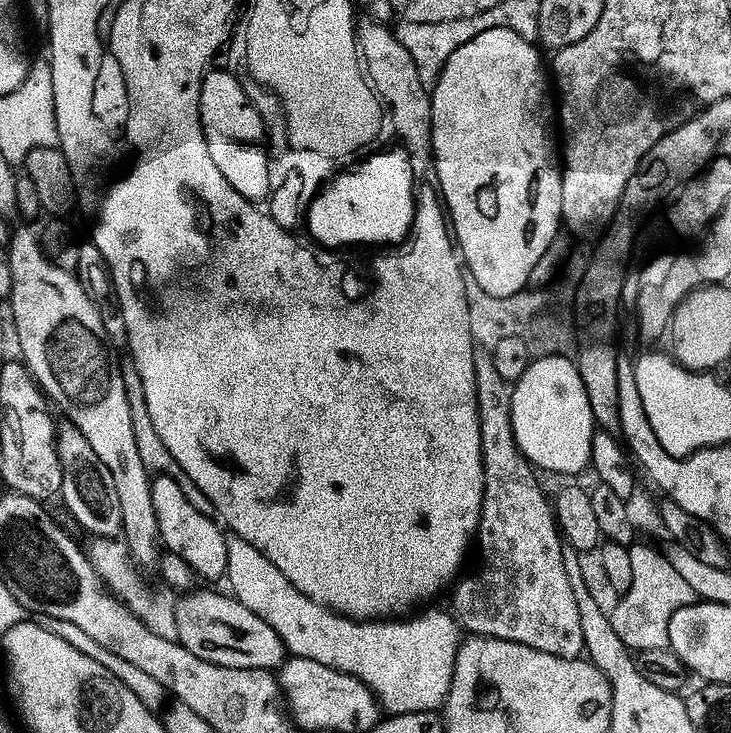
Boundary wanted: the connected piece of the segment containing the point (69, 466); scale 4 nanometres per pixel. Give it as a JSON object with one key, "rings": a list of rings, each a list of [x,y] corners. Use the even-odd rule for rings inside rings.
{"rings":[[[69,422],[56,424],[56,453],[62,466],[62,486],[59,499],[64,499],[68,512],[96,538],[116,538],[122,532],[122,509],[118,503],[118,493],[114,487],[114,477],[106,470],[102,458],[94,454],[90,442],[86,442],[82,430]]]}

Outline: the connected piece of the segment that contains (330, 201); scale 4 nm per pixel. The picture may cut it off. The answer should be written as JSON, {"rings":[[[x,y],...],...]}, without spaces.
{"rings":[[[395,147],[337,173],[313,196],[304,224],[317,245],[328,250],[340,250],[352,244],[388,246],[384,244],[407,237],[413,227],[414,168],[409,151]]]}

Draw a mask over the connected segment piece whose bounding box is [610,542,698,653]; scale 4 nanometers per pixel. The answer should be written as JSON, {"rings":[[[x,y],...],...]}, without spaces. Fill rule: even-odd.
{"rings":[[[636,542],[628,548],[628,553],[634,578],[617,599],[620,601],[610,608],[614,632],[629,650],[635,650],[637,653],[667,649],[670,618],[674,618],[674,610],[682,610],[682,606],[697,603],[698,597],[689,583],[670,566],[659,547],[651,548],[648,544]]]}

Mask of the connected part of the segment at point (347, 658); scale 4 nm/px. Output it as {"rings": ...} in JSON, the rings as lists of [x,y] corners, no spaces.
{"rings":[[[225,531],[224,537],[228,559],[224,571],[227,591],[238,602],[242,602],[246,610],[258,614],[258,618],[262,618],[262,622],[266,622],[266,626],[270,626],[274,634],[282,638],[285,653],[322,662],[322,666],[330,666],[358,678],[376,695],[381,709],[388,714],[401,716],[411,712],[436,712],[447,701],[454,674],[454,658],[462,639],[462,629],[449,613],[449,617],[444,612],[428,612],[425,616],[409,615],[407,618],[352,620],[306,598],[306,594],[299,592],[286,578],[286,574],[274,566],[274,562],[267,560],[257,548],[250,546],[250,542],[238,534]]]}

